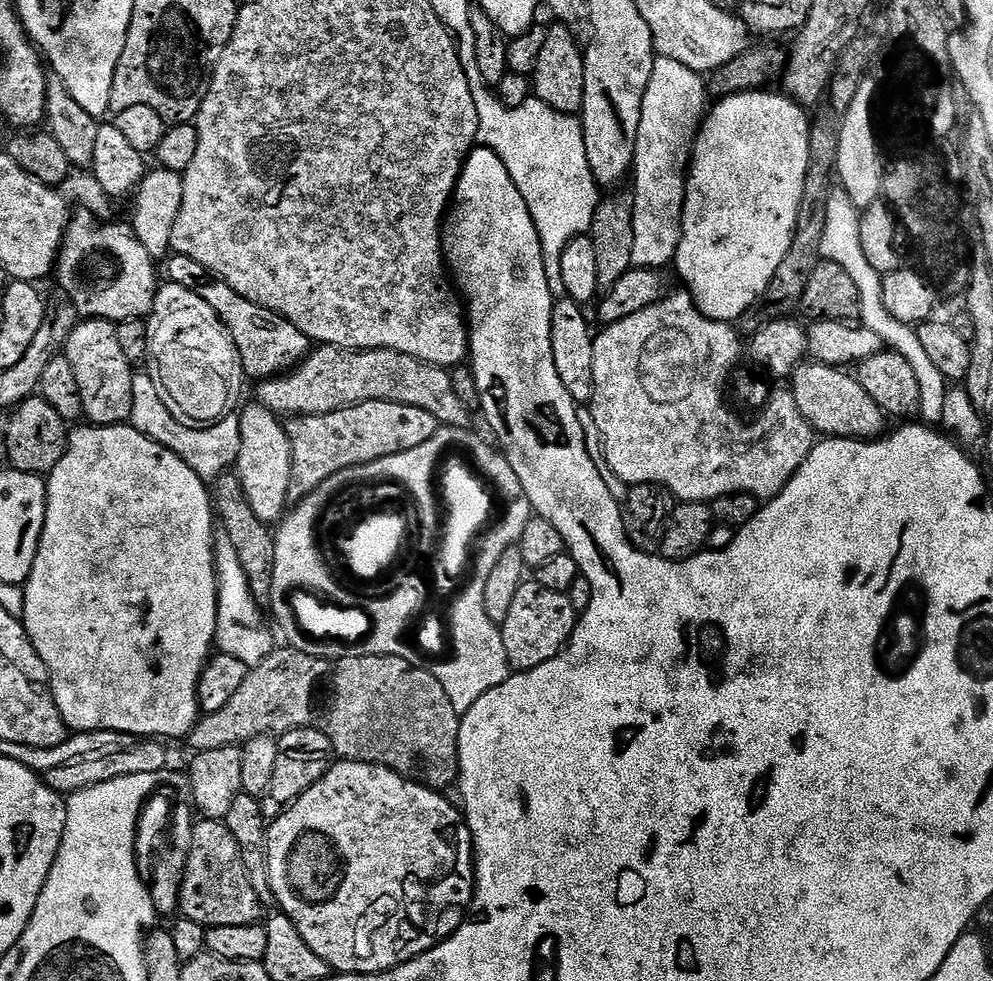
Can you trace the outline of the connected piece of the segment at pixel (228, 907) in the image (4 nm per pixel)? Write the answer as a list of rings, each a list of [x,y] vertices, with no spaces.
[[[196,820],[192,831],[194,842],[190,846],[190,858],[186,862],[186,870],[182,878],[180,891],[179,915],[190,922],[198,922],[206,929],[218,926],[248,926],[261,923],[262,905],[258,894],[254,894],[254,886],[250,886],[250,874],[246,870],[246,862],[242,862],[242,850],[238,842],[234,842],[234,834],[230,834],[227,823],[222,820]]]

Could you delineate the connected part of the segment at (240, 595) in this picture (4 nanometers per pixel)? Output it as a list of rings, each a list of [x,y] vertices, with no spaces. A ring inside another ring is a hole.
[[[223,530],[217,531],[215,550],[216,581],[218,582],[218,622],[216,623],[215,647],[220,652],[230,654],[230,658],[238,658],[238,662],[246,662],[248,668],[253,668],[255,664],[260,664],[274,651],[274,643],[272,644],[274,628],[266,612],[266,617],[264,617],[264,612],[260,609],[263,608],[261,601],[252,595],[250,582],[246,578],[246,570],[242,570],[242,561],[238,559],[238,550],[234,550],[234,545],[230,543],[230,538]]]

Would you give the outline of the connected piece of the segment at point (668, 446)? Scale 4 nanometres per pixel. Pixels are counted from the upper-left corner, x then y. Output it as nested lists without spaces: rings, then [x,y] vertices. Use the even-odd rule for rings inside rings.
[[[679,290],[673,294],[665,295],[654,306],[646,306],[646,310],[638,310],[638,314],[630,314],[630,318],[622,318],[622,322],[614,322],[603,329],[604,333],[594,339],[594,394],[590,411],[592,411],[591,427],[598,430],[600,441],[606,450],[606,462],[610,462],[610,470],[622,478],[629,486],[635,484],[652,483],[664,487],[672,492],[677,501],[686,504],[708,504],[726,494],[745,492],[755,496],[761,502],[767,502],[794,478],[794,474],[802,466],[802,462],[814,447],[814,430],[802,418],[802,410],[798,410],[798,402],[794,402],[794,394],[790,390],[784,392],[773,391],[763,406],[761,415],[753,424],[743,424],[730,409],[724,405],[724,384],[733,375],[732,367],[740,360],[740,336],[735,332],[731,323],[723,320],[711,320],[706,314],[698,310],[692,301],[692,296],[686,290]]]

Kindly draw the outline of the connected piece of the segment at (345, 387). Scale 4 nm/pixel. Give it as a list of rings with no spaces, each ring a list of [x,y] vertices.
[[[326,344],[309,351],[303,362],[287,374],[259,381],[257,388],[260,389],[257,390],[255,399],[281,418],[330,414],[334,410],[342,410],[362,402],[394,402],[402,406],[418,406],[426,410],[426,414],[434,414],[436,423],[440,426],[467,428],[470,424],[469,408],[464,405],[462,398],[458,398],[458,394],[454,394],[451,371],[427,364],[418,358],[410,358],[410,354],[398,354],[398,350],[371,348],[362,352],[359,348],[335,348],[332,344]]]

